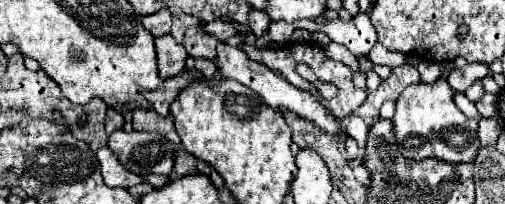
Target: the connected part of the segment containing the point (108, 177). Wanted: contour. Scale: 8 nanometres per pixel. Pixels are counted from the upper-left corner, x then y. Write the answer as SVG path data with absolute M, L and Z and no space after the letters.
M108 147L98 149L96 153L98 163L100 163L100 171L104 175L104 183L108 187L130 187L130 185L138 185L144 183L144 177L128 173L118 161L116 155L112 155L112 151Z

